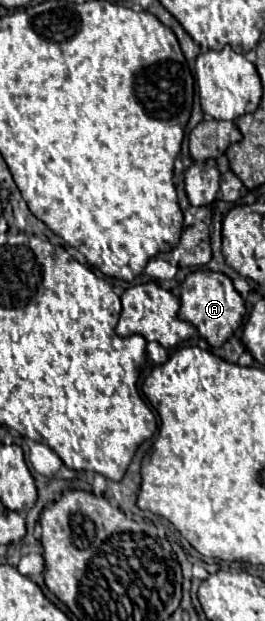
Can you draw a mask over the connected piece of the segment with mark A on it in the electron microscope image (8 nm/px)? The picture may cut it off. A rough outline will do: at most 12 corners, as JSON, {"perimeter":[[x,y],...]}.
{"perimeter":[[192,271],[182,283],[180,317],[212,347],[246,313],[232,279]]}

